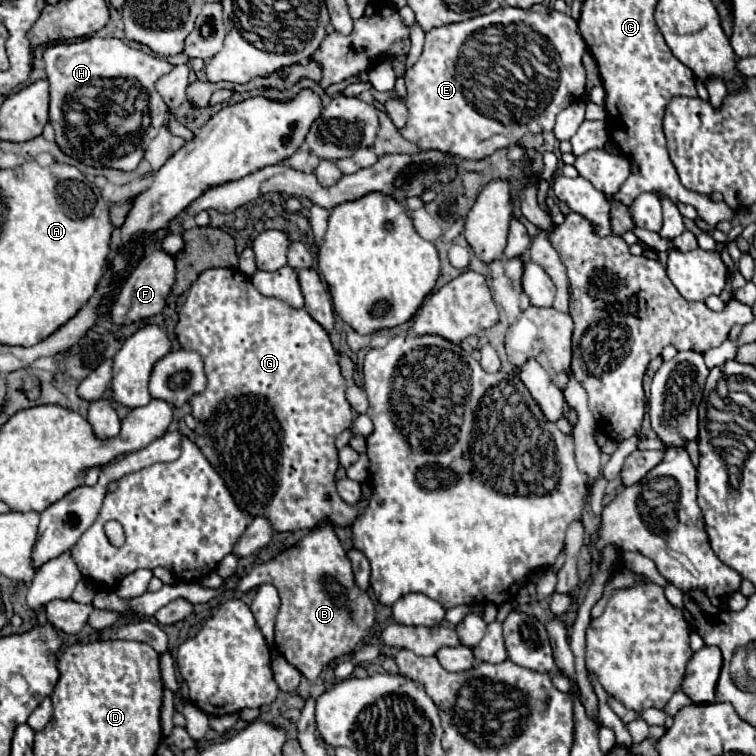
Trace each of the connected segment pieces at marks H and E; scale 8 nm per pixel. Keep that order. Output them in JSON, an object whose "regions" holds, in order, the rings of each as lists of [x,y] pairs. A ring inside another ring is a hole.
{"regions":[[[[92,36],[68,44],[52,44],[44,52],[44,64],[50,82],[50,124],[54,126],[60,150],[86,166],[134,170],[142,160],[146,146],[166,120],[166,114],[160,114],[164,102],[156,92],[154,82],[170,72],[172,66],[166,60],[144,54],[138,48],[130,48],[126,42],[112,36]]],[[[534,4],[528,10],[502,6],[502,8],[498,8],[490,14],[484,14],[484,16],[476,16],[476,18],[458,22],[458,24],[444,24],[442,28],[432,28],[430,32],[426,32],[426,42],[424,42],[424,50],[422,50],[420,60],[414,64],[412,70],[408,70],[404,74],[406,88],[408,88],[408,94],[406,94],[406,100],[404,100],[406,108],[408,108],[408,122],[406,122],[404,128],[400,128],[400,134],[406,140],[414,142],[420,150],[436,148],[436,150],[450,152],[450,154],[460,156],[460,158],[480,160],[480,158],[492,156],[500,148],[508,148],[512,144],[518,144],[526,134],[550,132],[554,128],[554,120],[556,120],[558,112],[564,110],[566,106],[570,106],[572,102],[580,100],[582,94],[584,94],[584,88],[586,88],[586,74],[584,74],[584,64],[582,64],[584,52],[586,52],[586,42],[582,40],[582,36],[578,32],[578,22],[568,14],[546,8],[544,4]]]]}

